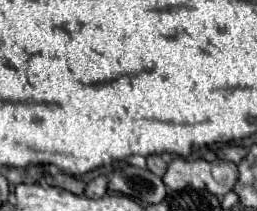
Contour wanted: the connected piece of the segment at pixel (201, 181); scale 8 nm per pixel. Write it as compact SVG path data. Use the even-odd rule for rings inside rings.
M175 158L163 176L163 182L171 190L181 190L181 188L195 188L195 190L209 190L213 194L225 194L231 188L225 184L219 184L213 174L213 164L207 160L185 160L185 158Z

